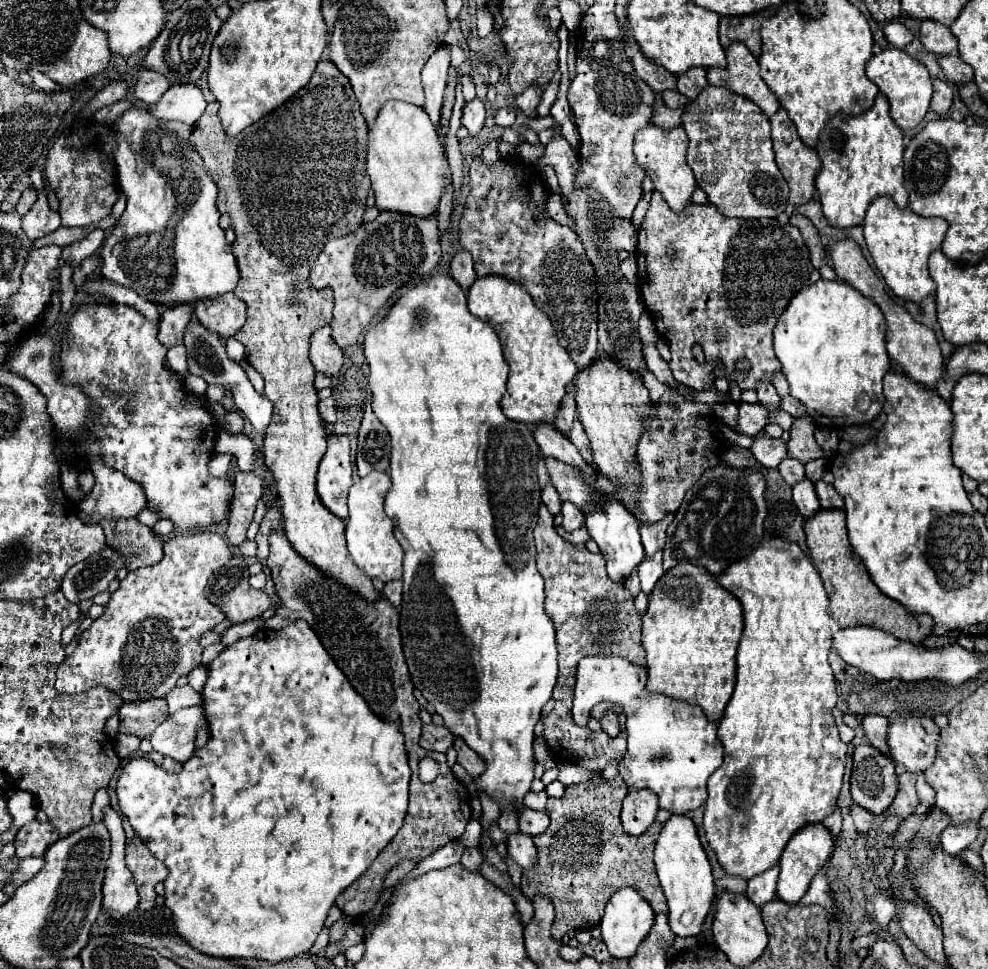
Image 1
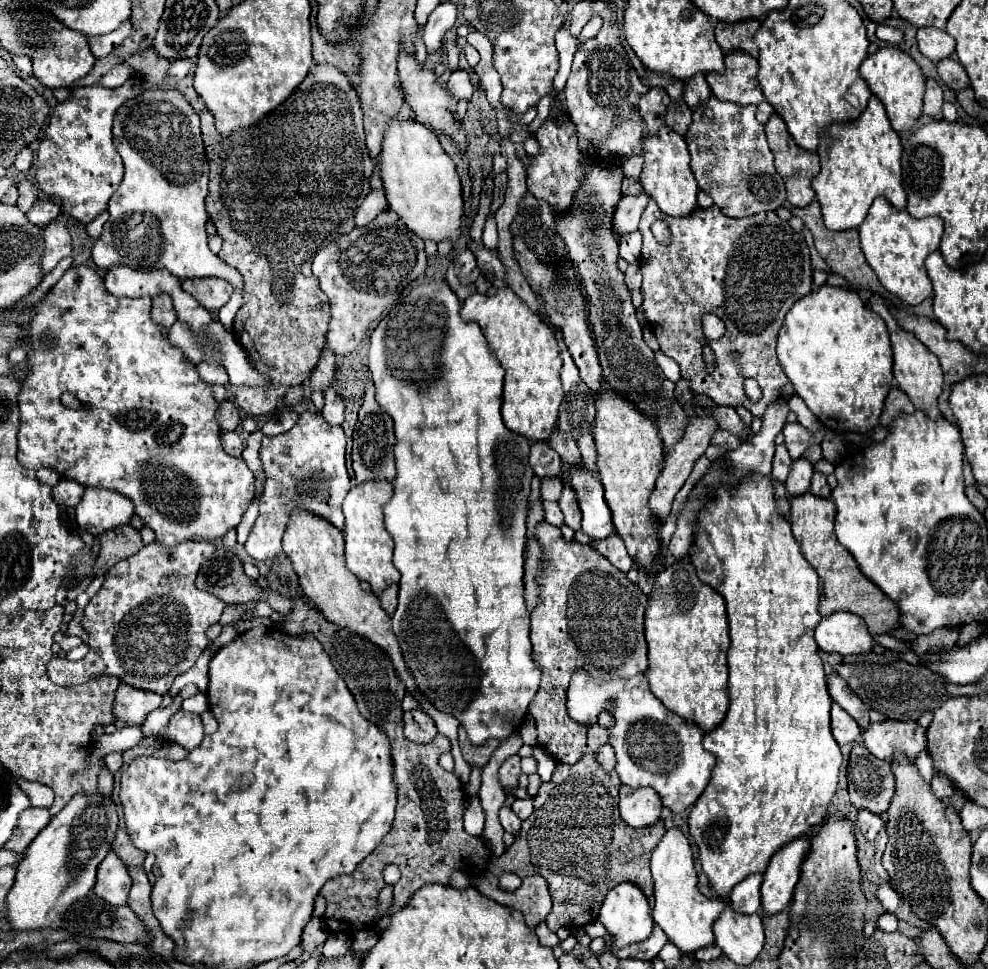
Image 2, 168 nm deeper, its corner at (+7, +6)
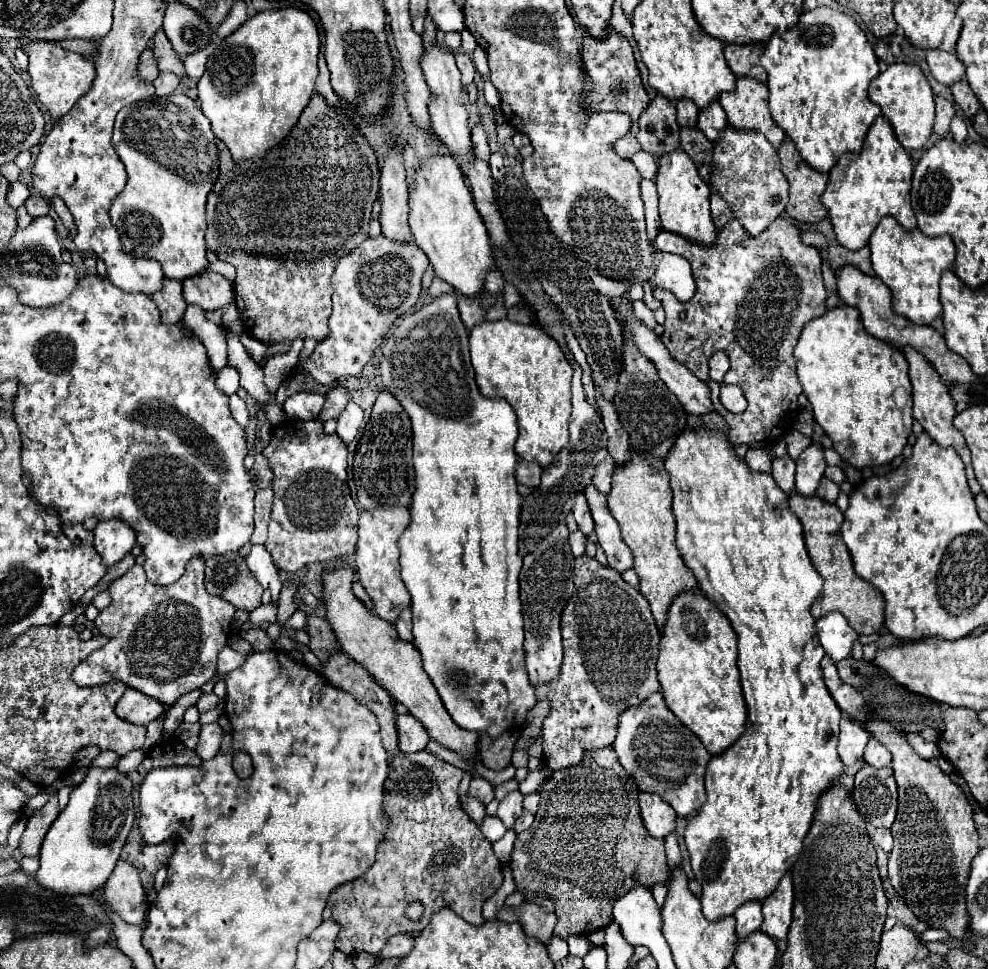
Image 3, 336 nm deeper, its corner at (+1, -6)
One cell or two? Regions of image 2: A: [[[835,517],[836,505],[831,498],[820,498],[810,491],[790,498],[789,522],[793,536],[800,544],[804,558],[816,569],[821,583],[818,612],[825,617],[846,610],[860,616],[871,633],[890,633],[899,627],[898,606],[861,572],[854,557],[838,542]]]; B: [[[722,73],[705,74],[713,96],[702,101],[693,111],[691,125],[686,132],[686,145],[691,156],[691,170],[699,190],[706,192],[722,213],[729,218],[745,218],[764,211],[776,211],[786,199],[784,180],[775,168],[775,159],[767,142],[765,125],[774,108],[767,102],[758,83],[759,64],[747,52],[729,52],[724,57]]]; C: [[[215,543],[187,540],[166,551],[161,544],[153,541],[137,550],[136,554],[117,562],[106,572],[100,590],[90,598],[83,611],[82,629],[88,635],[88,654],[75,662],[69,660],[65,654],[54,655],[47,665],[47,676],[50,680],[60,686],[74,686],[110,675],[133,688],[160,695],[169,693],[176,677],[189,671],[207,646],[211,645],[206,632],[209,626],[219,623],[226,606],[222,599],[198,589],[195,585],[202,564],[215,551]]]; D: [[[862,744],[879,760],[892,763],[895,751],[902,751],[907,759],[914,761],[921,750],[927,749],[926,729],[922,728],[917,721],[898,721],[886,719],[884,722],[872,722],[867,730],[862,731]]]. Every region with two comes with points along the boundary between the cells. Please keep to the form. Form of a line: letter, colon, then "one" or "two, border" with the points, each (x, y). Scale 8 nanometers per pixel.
A: one
B: two, border (713, 95), (740, 105), (751, 104), (755, 108), (755, 117), (764, 125)
C: one
D: one

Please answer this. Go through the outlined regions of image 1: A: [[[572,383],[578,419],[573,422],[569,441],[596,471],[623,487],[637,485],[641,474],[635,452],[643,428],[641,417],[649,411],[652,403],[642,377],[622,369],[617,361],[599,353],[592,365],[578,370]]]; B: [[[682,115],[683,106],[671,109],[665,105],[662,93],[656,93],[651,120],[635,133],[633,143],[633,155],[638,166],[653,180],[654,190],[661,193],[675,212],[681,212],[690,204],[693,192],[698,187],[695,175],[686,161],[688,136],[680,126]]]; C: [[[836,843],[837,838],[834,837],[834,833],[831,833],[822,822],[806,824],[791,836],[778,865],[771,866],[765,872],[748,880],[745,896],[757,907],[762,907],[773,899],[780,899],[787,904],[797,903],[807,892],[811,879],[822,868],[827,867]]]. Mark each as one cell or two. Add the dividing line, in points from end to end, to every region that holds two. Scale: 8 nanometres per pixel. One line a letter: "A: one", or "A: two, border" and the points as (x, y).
A: two, border (578, 418), (589, 443), (593, 465)
B: two, border (650, 122), (665, 129), (679, 125)
C: two, border (779, 865), (776, 881), (776, 898)

